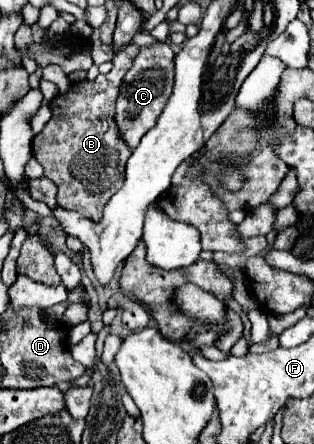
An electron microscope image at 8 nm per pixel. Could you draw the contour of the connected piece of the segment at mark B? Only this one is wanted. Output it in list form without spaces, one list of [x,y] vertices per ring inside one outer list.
[[[136,44],[128,46],[114,56],[114,68],[108,74],[100,74],[94,82],[72,84],[70,94],[56,96],[50,102],[50,122],[32,142],[34,158],[44,166],[44,176],[58,186],[58,204],[94,222],[100,222],[106,202],[124,184],[124,166],[132,150],[116,134],[116,122],[112,122],[112,118],[122,78],[138,52],[140,48]]]

